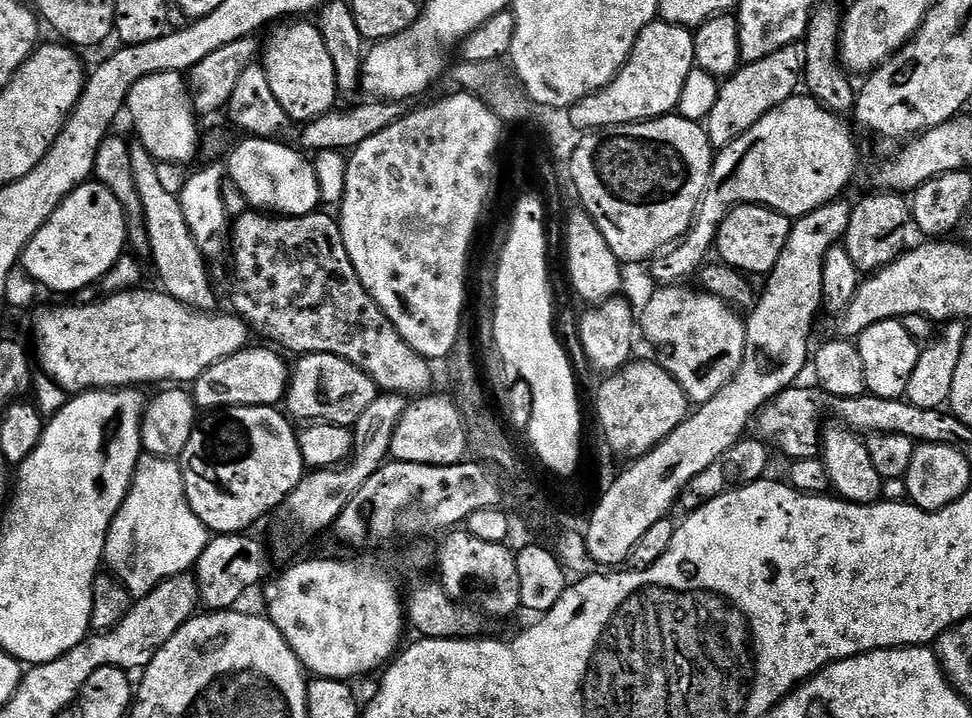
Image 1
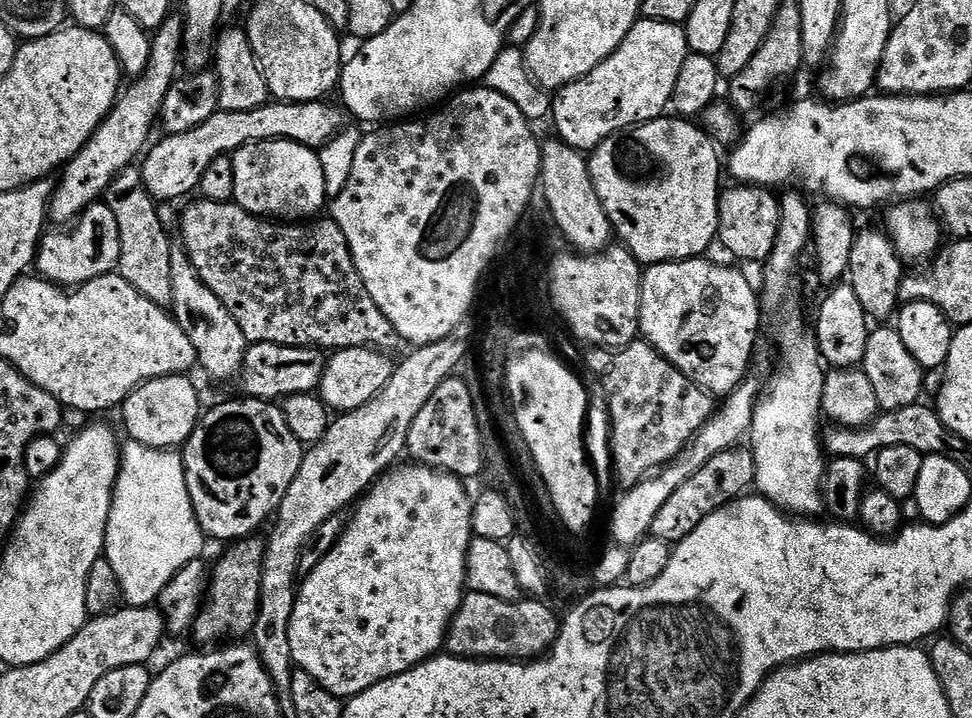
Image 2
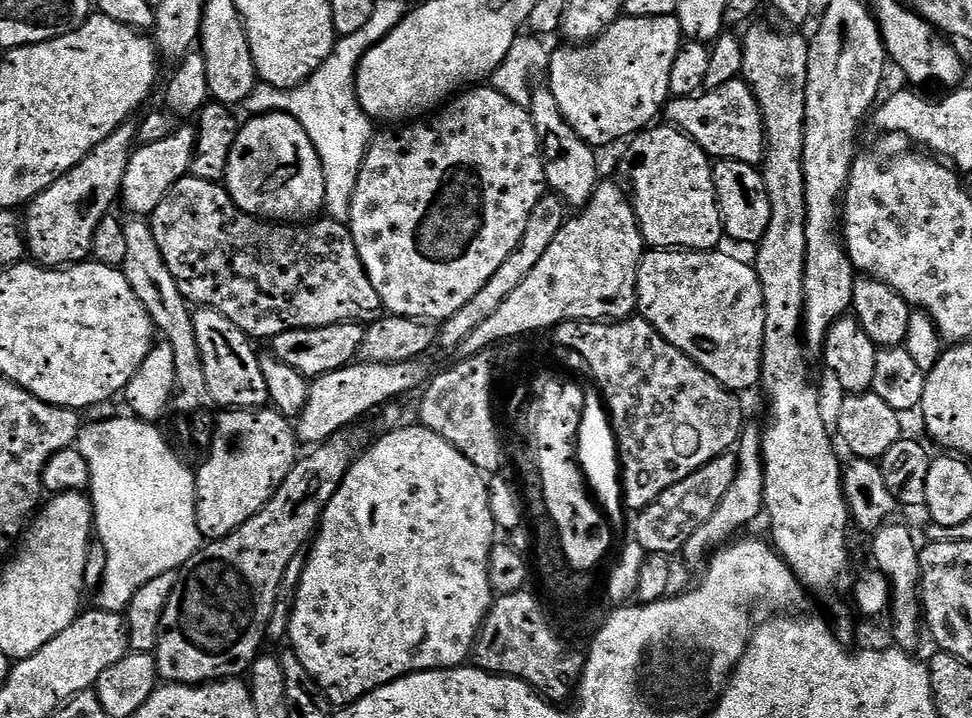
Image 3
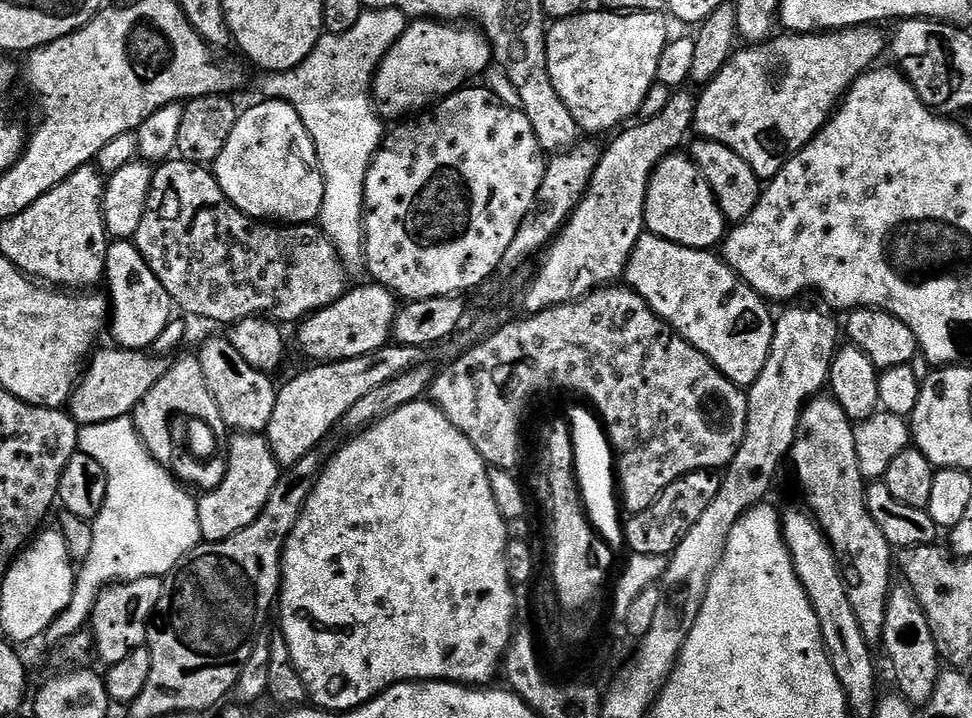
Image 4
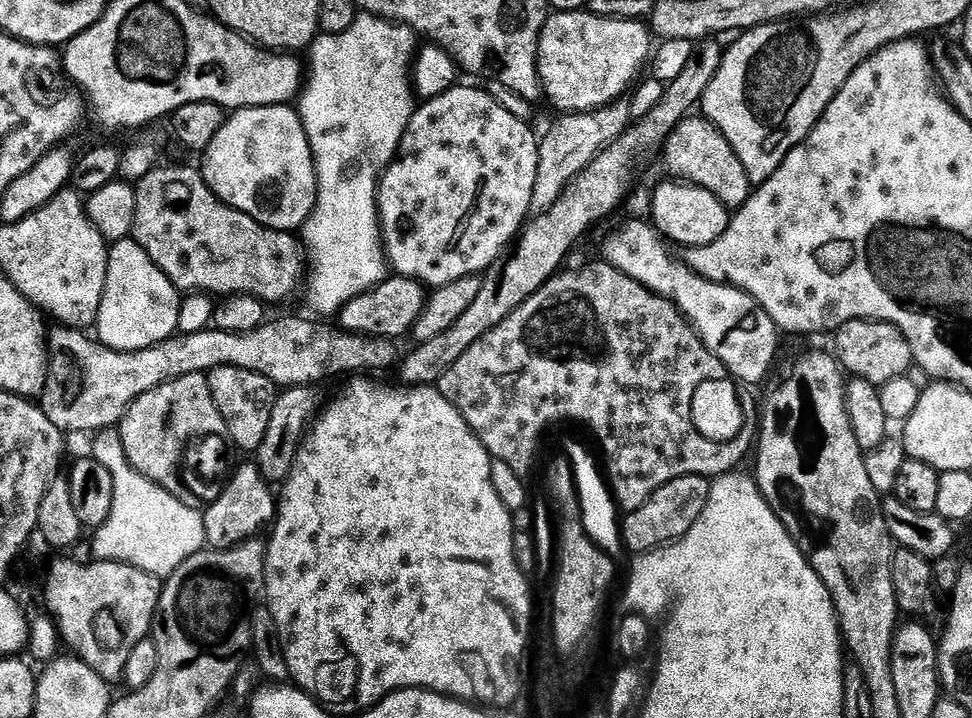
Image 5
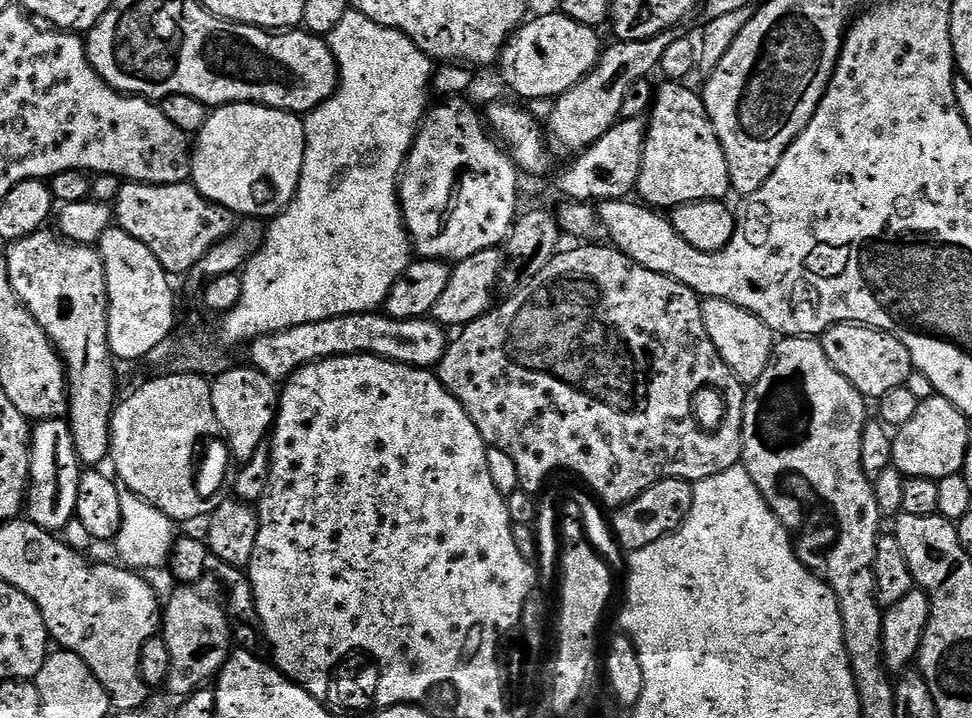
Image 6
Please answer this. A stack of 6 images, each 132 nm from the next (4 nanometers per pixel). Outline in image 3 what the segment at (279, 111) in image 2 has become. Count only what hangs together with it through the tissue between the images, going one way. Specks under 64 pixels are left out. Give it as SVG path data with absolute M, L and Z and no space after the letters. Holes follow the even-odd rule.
M177 127L168 137L150 145L139 146L133 151L130 162L126 166L126 174L122 178L119 199L124 200L124 208L136 218L151 217L152 211L166 198L166 194L176 183L189 175L188 167L192 161L193 146L196 145L195 127Z

